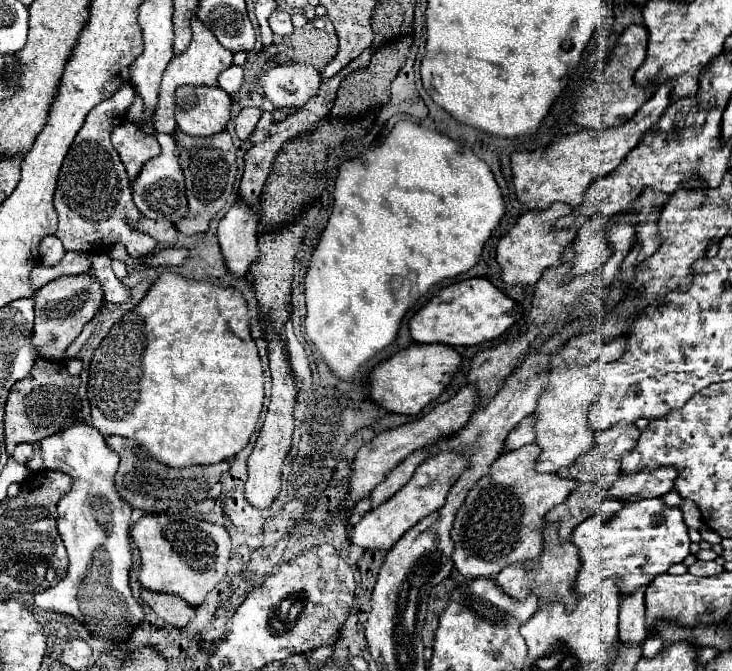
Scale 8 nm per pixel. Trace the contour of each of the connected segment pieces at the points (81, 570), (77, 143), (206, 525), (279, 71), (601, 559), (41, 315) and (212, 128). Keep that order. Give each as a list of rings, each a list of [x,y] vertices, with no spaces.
[[[77,423],[59,435],[43,439],[39,449],[45,469],[67,473],[73,479],[73,487],[57,503],[57,529],[69,555],[67,575],[53,587],[37,593],[33,601],[39,609],[77,619],[99,639],[107,641],[111,635],[123,635],[123,639],[129,641],[145,613],[129,585],[129,571],[133,563],[129,545],[131,505],[119,499],[113,485],[119,455],[105,445],[103,435],[95,427],[85,423]]]
[[[123,83],[113,97],[95,105],[63,161],[55,191],[55,209],[59,213],[59,229],[55,235],[61,239],[65,251],[105,253],[115,243],[121,243],[131,257],[147,257],[159,249],[153,237],[139,233],[129,223],[143,219],[143,215],[133,203],[129,177],[109,139],[111,131],[125,121],[133,99],[135,89]]]
[[[179,513],[145,515],[131,529],[135,547],[141,551],[139,581],[145,589],[183,597],[191,607],[199,607],[207,593],[225,579],[231,539],[221,525],[213,525],[201,517]]]
[[[283,63],[261,75],[265,97],[275,109],[299,109],[317,95],[321,75],[307,63]]]
[[[661,497],[625,503],[625,507],[607,523],[600,515],[593,515],[575,527],[571,541],[579,547],[581,563],[583,563],[579,577],[577,577],[577,583],[575,583],[575,591],[579,595],[587,595],[591,591],[597,591],[601,581],[605,581],[611,575],[621,575],[621,579],[623,579],[621,593],[627,595],[627,593],[635,591],[637,587],[647,585],[659,573],[665,573],[673,563],[681,563],[689,555],[689,543],[691,543],[689,533],[687,533],[687,525],[683,521],[683,513],[679,511],[679,507],[665,505],[665,501]]]
[[[93,273],[61,275],[35,293],[35,327],[33,343],[45,359],[61,359],[69,343],[81,333],[83,325],[101,309],[103,287]]]
[[[179,87],[175,95],[175,119],[187,135],[217,135],[231,119],[231,97],[219,87]]]

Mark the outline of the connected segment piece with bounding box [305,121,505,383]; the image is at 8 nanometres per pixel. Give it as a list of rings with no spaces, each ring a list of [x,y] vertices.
[[[399,121],[393,131],[387,135],[385,143],[379,145],[377,149],[367,151],[363,157],[347,161],[339,167],[339,175],[335,181],[335,205],[333,205],[333,213],[329,217],[329,223],[321,235],[321,241],[311,257],[309,263],[309,271],[305,275],[305,303],[307,303],[307,317],[305,317],[305,331],[309,341],[315,345],[315,349],[319,351],[321,359],[327,363],[327,367],[331,369],[331,373],[343,381],[353,383],[355,377],[359,375],[359,369],[363,367],[363,363],[371,361],[373,355],[381,353],[387,345],[391,345],[397,339],[401,321],[405,317],[405,313],[417,303],[419,297],[423,297],[435,283],[441,283],[447,277],[457,277],[465,271],[469,271],[471,267],[477,265],[485,243],[489,241],[491,233],[495,231],[495,227],[501,223],[505,215],[505,201],[501,195],[501,189],[489,169],[489,165],[485,161],[481,161],[471,149],[463,149],[457,141],[435,133],[431,129],[419,127],[417,123],[411,121]]]

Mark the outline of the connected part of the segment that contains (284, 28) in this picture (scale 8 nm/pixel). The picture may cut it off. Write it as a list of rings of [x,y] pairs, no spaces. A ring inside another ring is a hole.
[[[275,11],[269,19],[269,25],[273,29],[275,35],[291,35],[293,33],[293,23],[291,23],[291,15],[289,13],[283,13],[283,11]]]

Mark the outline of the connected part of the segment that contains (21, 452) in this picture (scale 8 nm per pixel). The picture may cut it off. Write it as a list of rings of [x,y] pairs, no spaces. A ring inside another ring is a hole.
[[[21,443],[21,445],[17,445],[17,447],[15,447],[15,451],[13,451],[13,455],[11,455],[11,457],[13,457],[17,463],[25,465],[25,463],[33,457],[33,453],[35,453],[35,445]]]

